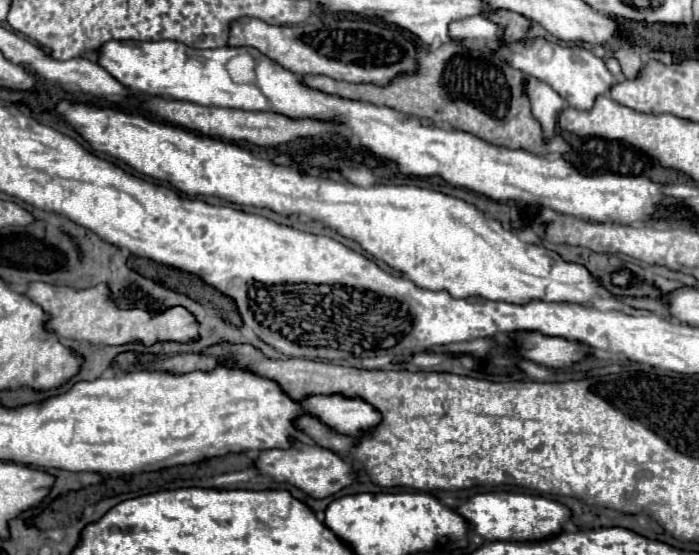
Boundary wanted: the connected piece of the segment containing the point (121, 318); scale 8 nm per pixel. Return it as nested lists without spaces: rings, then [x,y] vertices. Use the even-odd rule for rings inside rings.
[[[34,282],[30,284],[26,296],[52,316],[48,328],[54,330],[60,338],[86,340],[90,344],[102,344],[102,346],[124,346],[138,342],[142,346],[154,346],[156,342],[186,344],[200,340],[200,324],[188,308],[168,306],[166,310],[142,310],[142,308],[122,310],[114,306],[110,298],[106,298],[106,286],[74,290],[74,288]]]

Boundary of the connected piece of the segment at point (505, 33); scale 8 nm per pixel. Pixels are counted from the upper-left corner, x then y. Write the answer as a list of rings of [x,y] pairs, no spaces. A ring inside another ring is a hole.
[[[496,10],[492,14],[492,20],[498,22],[498,26],[502,26],[502,38],[506,38],[506,42],[522,42],[522,38],[526,38],[532,26],[530,20],[510,10]]]

